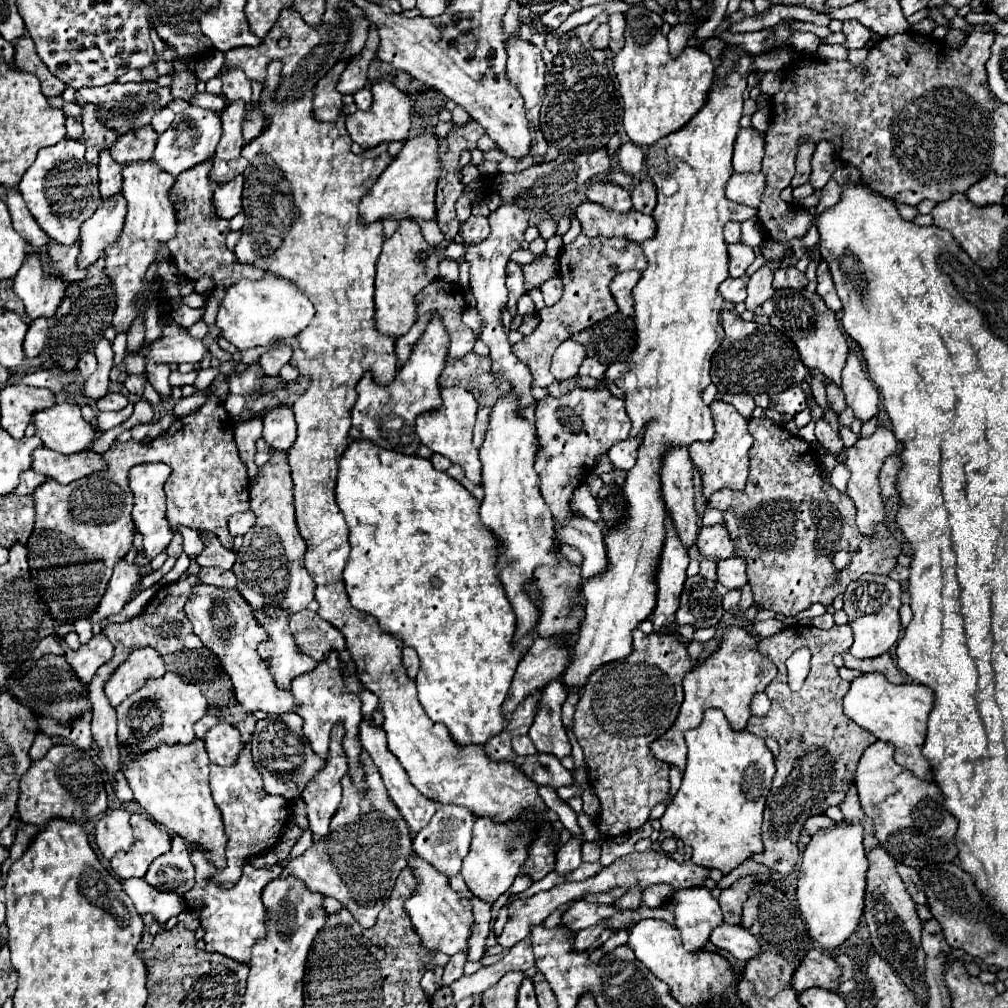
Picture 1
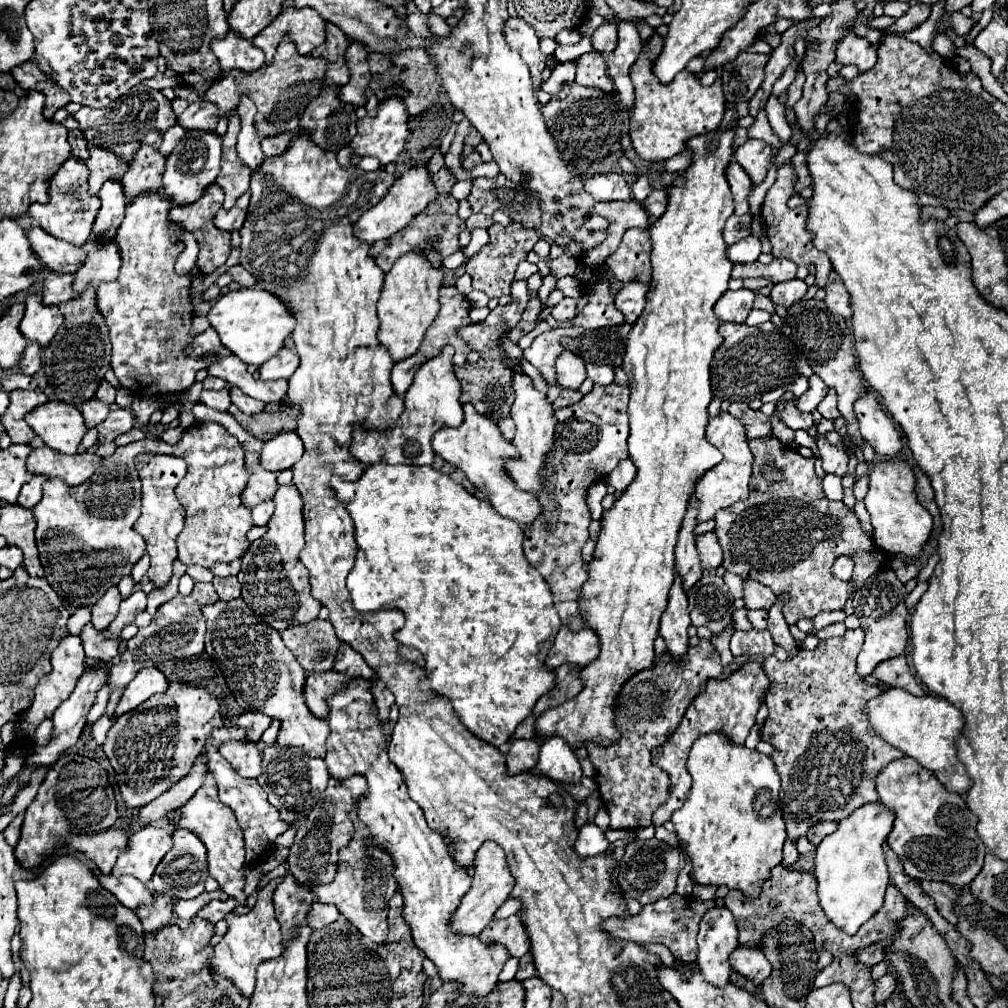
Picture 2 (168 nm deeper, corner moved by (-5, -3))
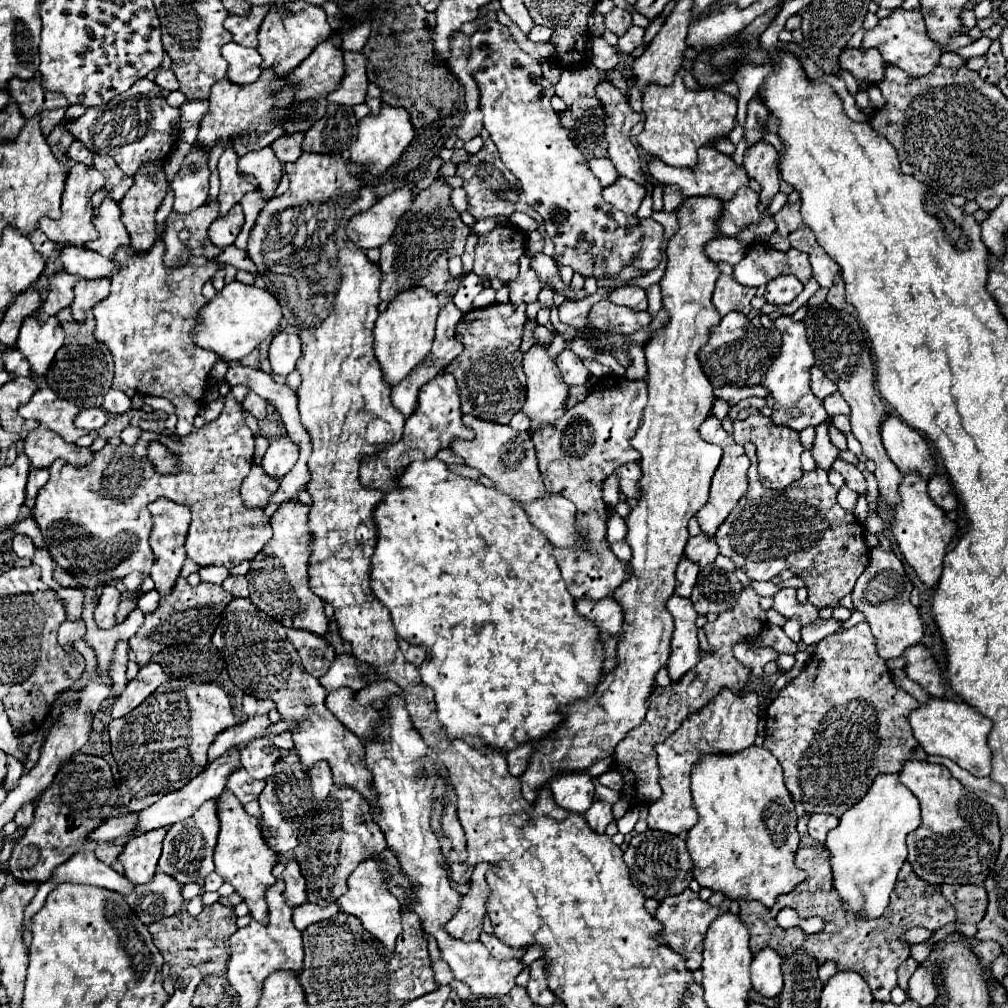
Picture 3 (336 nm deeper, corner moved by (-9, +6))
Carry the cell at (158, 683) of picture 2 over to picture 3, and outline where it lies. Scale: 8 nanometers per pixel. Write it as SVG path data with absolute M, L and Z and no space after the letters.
M149 662L139 670L137 678L127 684L127 688L115 698L111 708L111 718L123 718L131 710L135 710L147 696L151 696L161 684L165 684L169 676L155 662Z

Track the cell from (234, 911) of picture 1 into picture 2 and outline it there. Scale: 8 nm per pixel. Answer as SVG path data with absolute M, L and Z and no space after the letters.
M275 881L267 883L263 889L257 891L257 903L247 915L237 915L237 913L227 913L225 921L229 925L225 937L213 947L213 959L211 965L213 969L223 975L233 979L237 989L251 997L255 989L255 969L263 959L275 959L283 953L281 945L281 933L279 933L279 923L273 913L273 891L275 891Z

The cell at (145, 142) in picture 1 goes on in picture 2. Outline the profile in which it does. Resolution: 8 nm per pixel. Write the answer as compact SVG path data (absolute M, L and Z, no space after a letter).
M141 145L139 153L135 153L135 161L129 163L127 173L121 179L125 195L133 199L141 193L159 191L163 187L161 183L163 169L165 169L165 157L155 147Z

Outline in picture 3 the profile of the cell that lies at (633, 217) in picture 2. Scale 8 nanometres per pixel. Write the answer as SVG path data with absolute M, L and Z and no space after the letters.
M617 178L615 184L603 188L603 198L627 216L633 216L645 198L645 188L629 178Z

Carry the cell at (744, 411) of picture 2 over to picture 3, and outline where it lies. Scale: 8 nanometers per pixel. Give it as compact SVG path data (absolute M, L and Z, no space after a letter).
M747 408L749 418L747 420L735 420L733 422L733 438L737 444L755 444L757 448L757 460L759 460L759 480L763 486L773 488L773 490L783 490L795 480L803 476L801 470L801 454L803 454L803 444L799 440L799 434L791 428L779 428L771 424L771 418L765 418L759 414L755 408Z

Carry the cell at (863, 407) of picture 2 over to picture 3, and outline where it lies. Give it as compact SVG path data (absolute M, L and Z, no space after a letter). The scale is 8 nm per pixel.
M887 416L887 420L881 424L881 438L887 456L903 474L917 472L925 480L931 480L935 474L935 460L929 444L917 430L909 428L897 416Z

